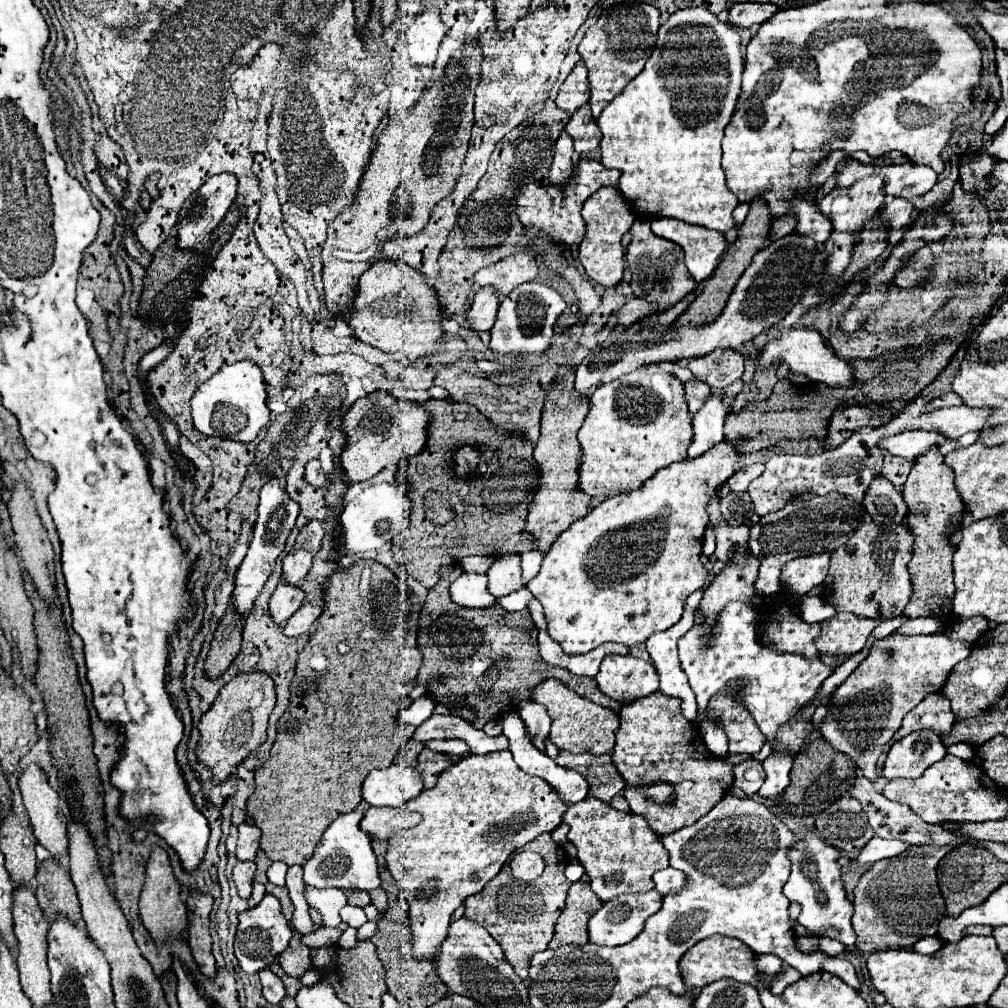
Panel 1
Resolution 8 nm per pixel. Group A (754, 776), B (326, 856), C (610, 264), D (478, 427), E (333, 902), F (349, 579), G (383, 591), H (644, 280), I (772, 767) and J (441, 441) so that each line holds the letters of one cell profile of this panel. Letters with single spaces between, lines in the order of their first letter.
A
B
C
D J
E
F G
H
I

